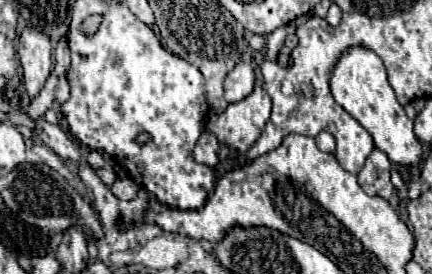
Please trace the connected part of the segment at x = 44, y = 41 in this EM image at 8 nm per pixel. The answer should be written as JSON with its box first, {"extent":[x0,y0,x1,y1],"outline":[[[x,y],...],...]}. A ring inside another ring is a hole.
{"extent":[18,26,52,98],"outline":[[[34,26],[24,28],[18,38],[18,54],[24,68],[24,90],[34,98],[52,72],[52,42],[48,34]]]}

